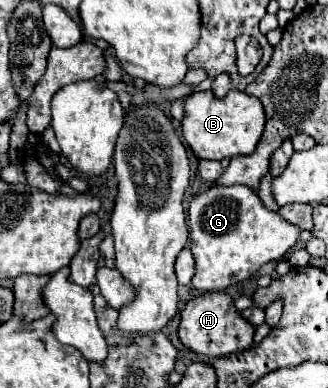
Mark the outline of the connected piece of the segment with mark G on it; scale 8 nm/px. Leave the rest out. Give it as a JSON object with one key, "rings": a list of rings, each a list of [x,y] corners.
{"rings":[[[212,185],[210,189],[198,193],[190,201],[188,227],[190,227],[190,251],[194,253],[196,259],[196,273],[192,285],[198,291],[224,291],[230,285],[246,281],[248,277],[256,275],[264,263],[280,259],[290,247],[296,245],[302,233],[296,225],[288,223],[278,213],[264,207],[258,193],[246,185],[230,185],[230,187]]]}

